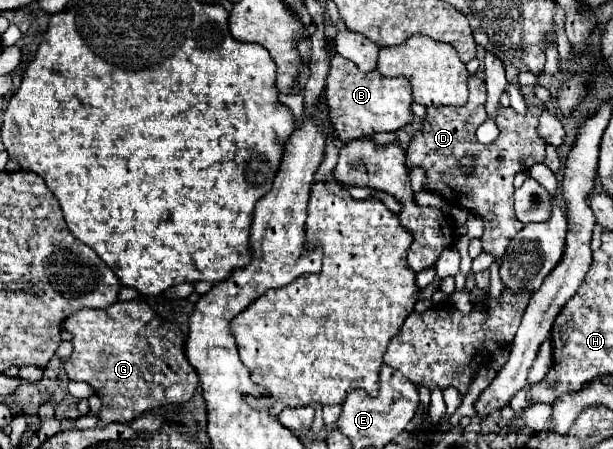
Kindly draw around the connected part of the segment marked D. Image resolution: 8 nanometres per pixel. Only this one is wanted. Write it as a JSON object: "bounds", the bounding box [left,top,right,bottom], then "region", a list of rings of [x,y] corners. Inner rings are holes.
{"bounds":[406,75,546,259],"region":[[[470,75],[468,91],[470,97],[464,107],[430,105],[426,109],[422,129],[412,135],[412,141],[406,149],[406,169],[410,173],[414,167],[422,167],[426,171],[428,191],[436,191],[448,203],[480,215],[484,219],[484,233],[480,237],[482,247],[486,253],[492,253],[496,259],[500,259],[514,235],[524,227],[522,223],[518,223],[512,209],[514,175],[528,171],[534,163],[542,163],[546,157],[546,143],[536,135],[538,117],[546,109],[546,105],[528,105],[528,113],[524,115],[516,113],[511,107],[501,107],[496,115],[499,136],[490,145],[482,145],[476,139],[476,129],[488,119],[486,85],[478,75]],[[464,155],[472,155],[476,159],[472,175],[466,175],[458,169],[458,161]]]}

